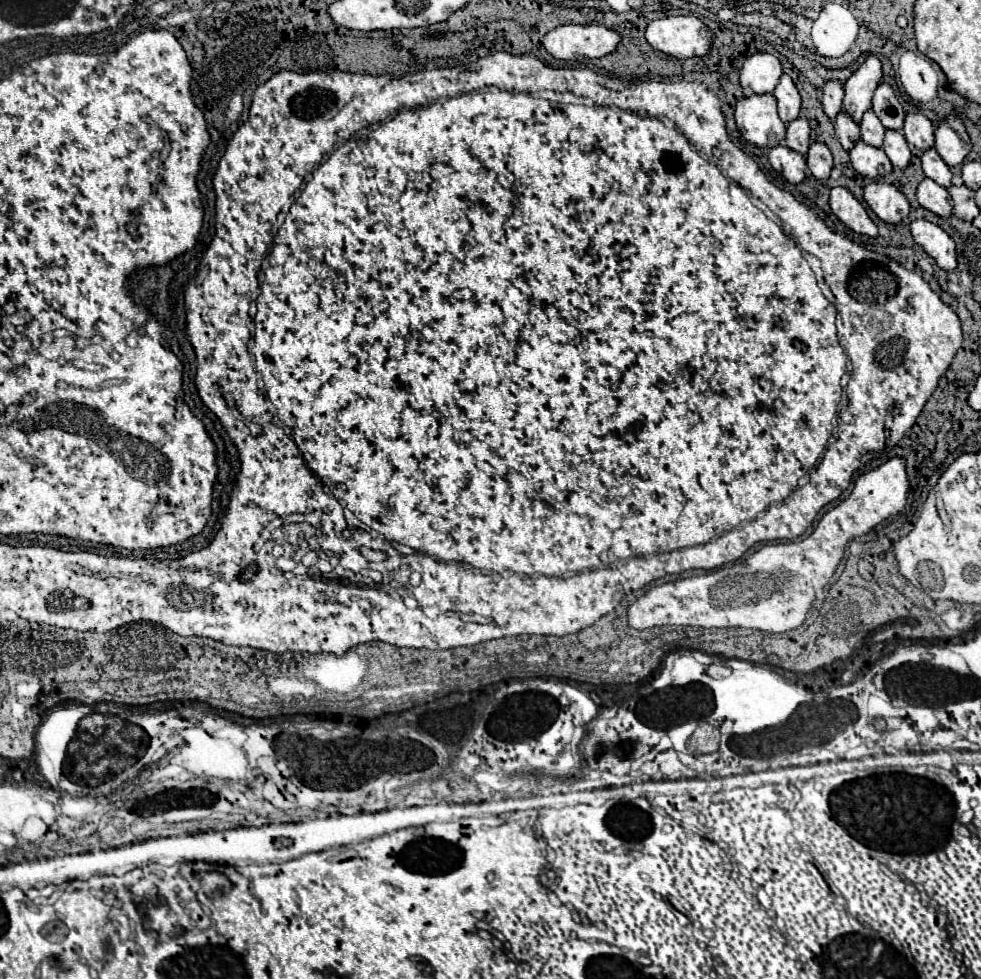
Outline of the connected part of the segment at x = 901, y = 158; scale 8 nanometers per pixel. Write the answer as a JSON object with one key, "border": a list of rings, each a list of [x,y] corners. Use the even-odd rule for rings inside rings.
{"border":[[[887,130],[885,132],[883,150],[887,152],[887,156],[895,168],[907,168],[907,164],[911,160],[911,150],[909,150],[905,136],[899,130]]]}

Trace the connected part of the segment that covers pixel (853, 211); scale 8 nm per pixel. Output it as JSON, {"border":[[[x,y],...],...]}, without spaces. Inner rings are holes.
{"border":[[[845,186],[831,188],[829,204],[831,204],[831,210],[835,212],[835,216],[845,226],[849,226],[853,232],[859,232],[865,236],[877,236],[875,222],[871,220],[871,216],[863,208],[863,204]]]}

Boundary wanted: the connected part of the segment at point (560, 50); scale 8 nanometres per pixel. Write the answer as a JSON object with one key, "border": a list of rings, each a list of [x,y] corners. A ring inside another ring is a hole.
{"border":[[[567,24],[551,30],[543,46],[559,60],[579,60],[579,58],[601,58],[617,50],[621,44],[621,34],[603,24]]]}

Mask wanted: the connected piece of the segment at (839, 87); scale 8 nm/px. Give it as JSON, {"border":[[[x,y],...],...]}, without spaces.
{"border":[[[827,80],[825,86],[821,88],[821,102],[823,102],[825,114],[833,120],[833,116],[837,116],[837,112],[843,110],[843,106],[841,106],[841,102],[843,102],[843,82]]]}

